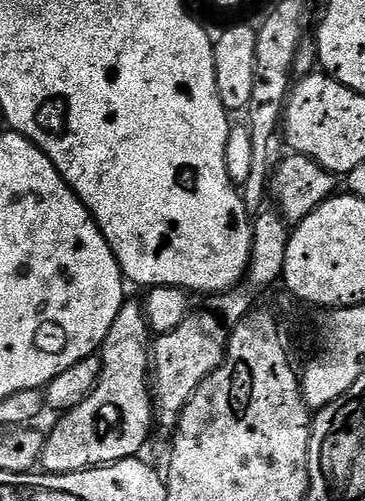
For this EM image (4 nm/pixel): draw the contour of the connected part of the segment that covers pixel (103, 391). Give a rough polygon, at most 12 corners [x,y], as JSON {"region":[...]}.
{"region":[[126,300],[101,374],[48,430],[47,473],[142,451],[155,425],[151,330]]}

